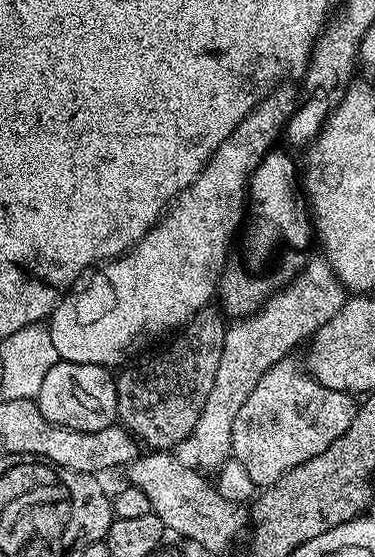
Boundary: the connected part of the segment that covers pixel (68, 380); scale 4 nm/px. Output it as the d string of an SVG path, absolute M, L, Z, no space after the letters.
M59 360L51 367L42 381L42 387L35 398L42 415L50 423L74 431L102 431L116 420L116 382L105 366L90 363L70 363Z

